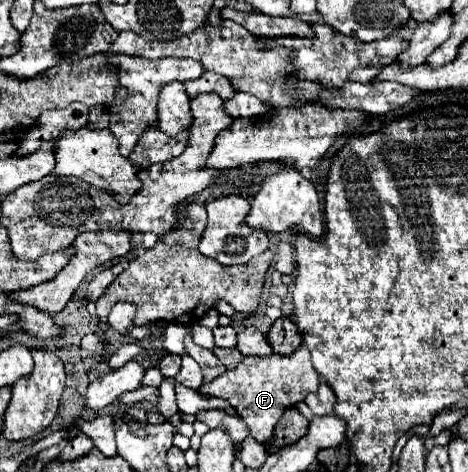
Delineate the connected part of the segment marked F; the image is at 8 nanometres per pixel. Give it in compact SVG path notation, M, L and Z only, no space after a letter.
M300 345L288 357L278 357L276 353L272 357L244 357L236 369L226 371L212 383L200 385L198 393L228 401L228 405L248 423L250 435L256 441L264 443L268 441L268 437L272 437L272 429L276 427L284 411L300 403L308 393L314 393L318 389L318 383L320 375L312 365L308 347Z

